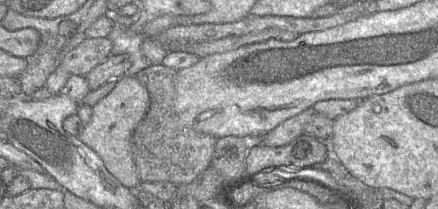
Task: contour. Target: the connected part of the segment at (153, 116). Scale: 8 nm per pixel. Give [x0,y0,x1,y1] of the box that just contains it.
[132,64,217,184]

